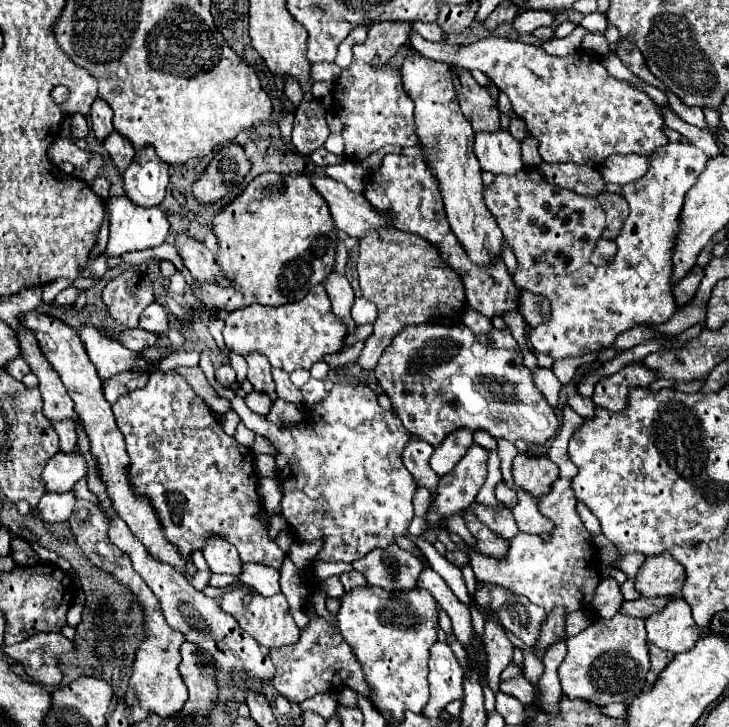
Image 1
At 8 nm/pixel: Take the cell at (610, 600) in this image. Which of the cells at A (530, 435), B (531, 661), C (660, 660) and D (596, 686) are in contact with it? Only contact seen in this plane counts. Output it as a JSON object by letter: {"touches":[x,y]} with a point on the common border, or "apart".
{"A":"apart","B":"apart","C":"apart","D":{"touches":[605,618]}}

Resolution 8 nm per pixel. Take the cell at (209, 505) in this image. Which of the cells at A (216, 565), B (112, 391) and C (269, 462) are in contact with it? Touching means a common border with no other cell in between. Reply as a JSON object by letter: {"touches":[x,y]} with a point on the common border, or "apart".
{"A":{"touches":[225,540]},"B":{"touches":[132,390]},"C":{"touches":[253,466]}}

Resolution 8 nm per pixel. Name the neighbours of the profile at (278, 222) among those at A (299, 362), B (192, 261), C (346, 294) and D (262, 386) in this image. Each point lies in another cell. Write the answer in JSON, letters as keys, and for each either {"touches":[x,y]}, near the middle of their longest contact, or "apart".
{"A":{"touches":[274,306]},"B":{"touches":[221,272]},"C":{"touches":[327,276]},"D":"apart"}

